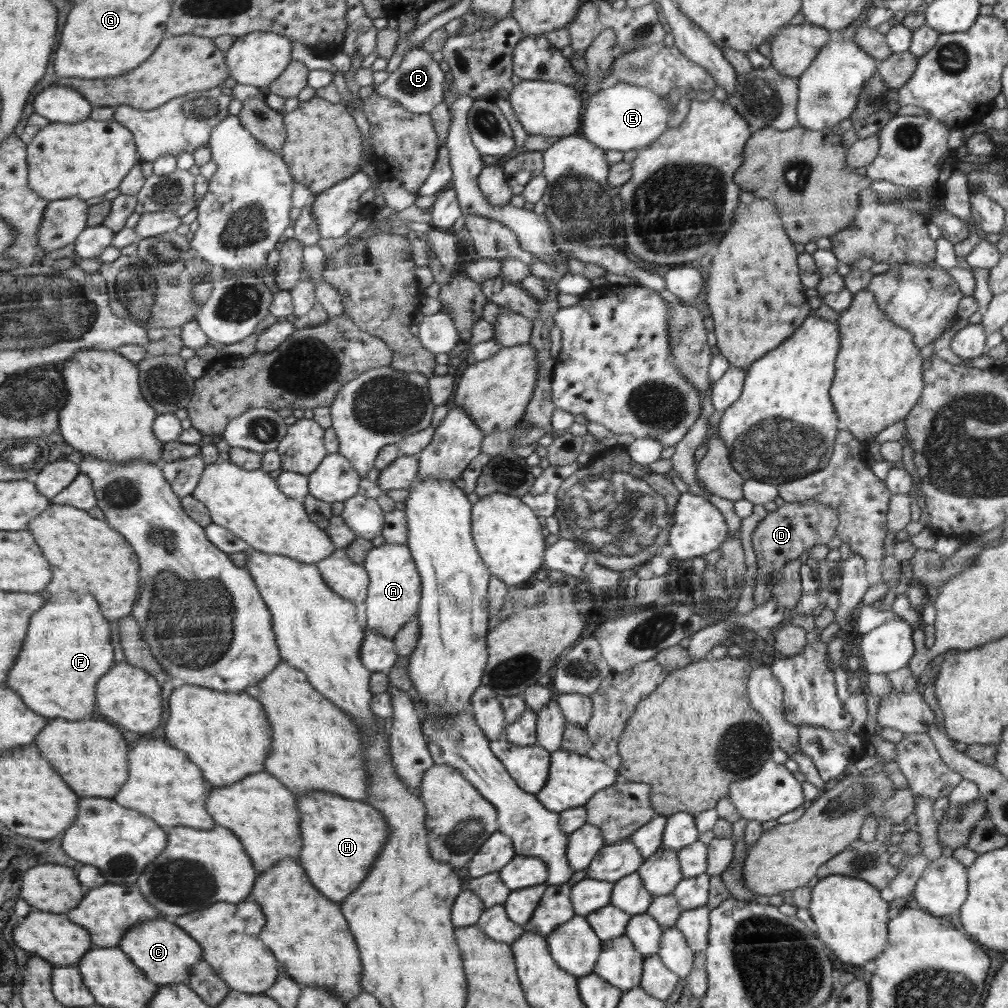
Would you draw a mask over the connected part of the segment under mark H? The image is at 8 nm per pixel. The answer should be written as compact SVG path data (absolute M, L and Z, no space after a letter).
M308 792L308 796L300 796L300 812L304 812L304 856L300 862L308 868L308 876L312 876L312 884L324 892L330 900L342 902L358 884L364 882L364 876L371 874L375 860L387 846L390 828L383 814L364 801L348 800L332 792Z

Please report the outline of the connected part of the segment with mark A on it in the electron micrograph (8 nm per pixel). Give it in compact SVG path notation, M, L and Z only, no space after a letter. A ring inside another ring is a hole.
M390 544L372 548L364 561L364 568L370 574L367 590L367 628L374 634L382 634L392 639L411 620L417 618L422 603L422 577L418 566L406 544Z

